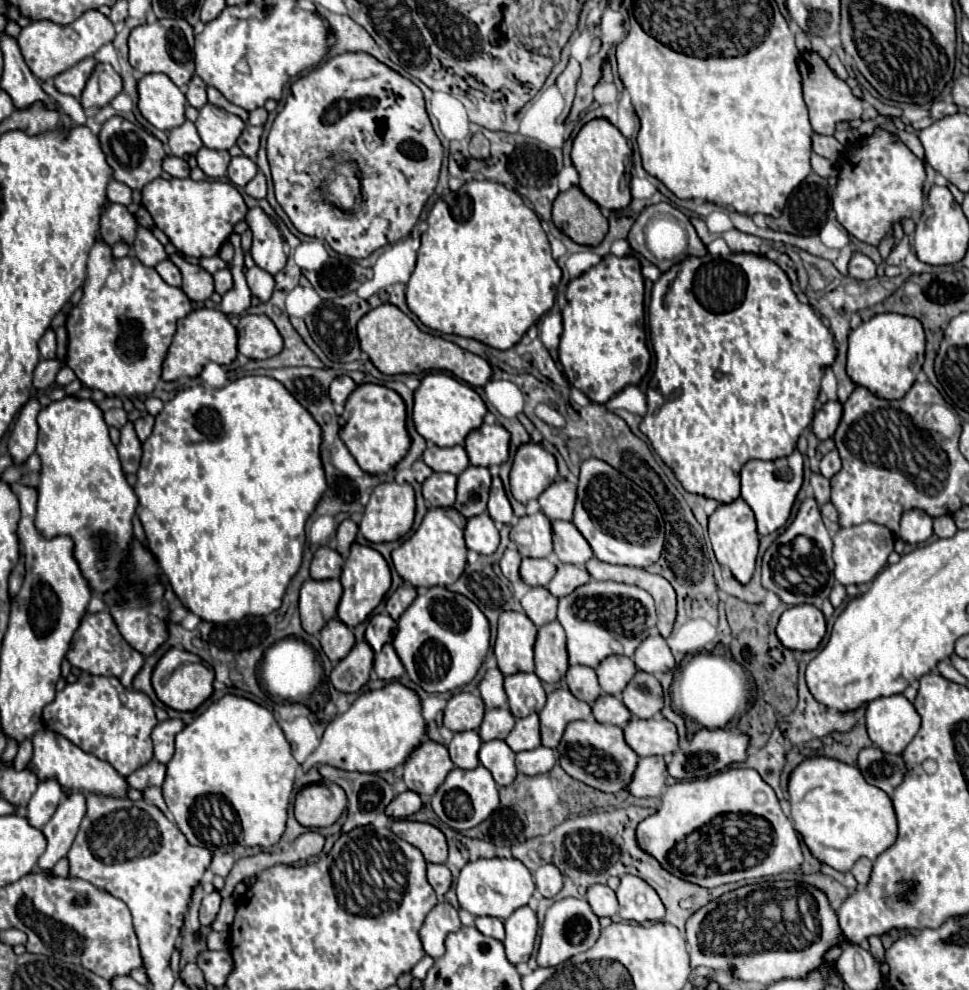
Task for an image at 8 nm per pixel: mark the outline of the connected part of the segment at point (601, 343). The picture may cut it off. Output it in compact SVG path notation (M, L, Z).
M607 254L567 286L567 304L563 308L563 334L559 342L559 362L565 372L575 372L573 386L589 396L591 402L605 404L611 396L621 392L627 384L639 384L649 368L651 354L647 350L647 336L643 324L643 276L641 264L635 256Z

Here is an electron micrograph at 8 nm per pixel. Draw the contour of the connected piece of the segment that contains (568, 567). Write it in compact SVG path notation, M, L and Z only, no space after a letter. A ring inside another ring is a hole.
M559 562L557 564L557 574L555 578L549 582L549 592L557 598L563 598L567 594L571 594L575 588L587 584L591 580L589 572L581 566L575 566L575 564L563 564Z

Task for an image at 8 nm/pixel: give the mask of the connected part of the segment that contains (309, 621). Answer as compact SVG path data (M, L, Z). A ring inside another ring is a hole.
M307 580L301 588L299 610L303 630L317 636L321 628L337 614L337 604L341 598L339 580Z

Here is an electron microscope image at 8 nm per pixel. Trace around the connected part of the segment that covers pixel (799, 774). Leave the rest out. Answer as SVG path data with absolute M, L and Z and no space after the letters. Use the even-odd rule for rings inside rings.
M823 756L809 758L793 770L789 778L789 796L791 796L791 820L795 830L803 834L805 844L821 862L841 872L847 872L861 856L875 860L897 838L897 818L891 798L881 788L867 784L867 780L863 780L863 774L859 772L857 766L849 766L839 760L823 758Z

